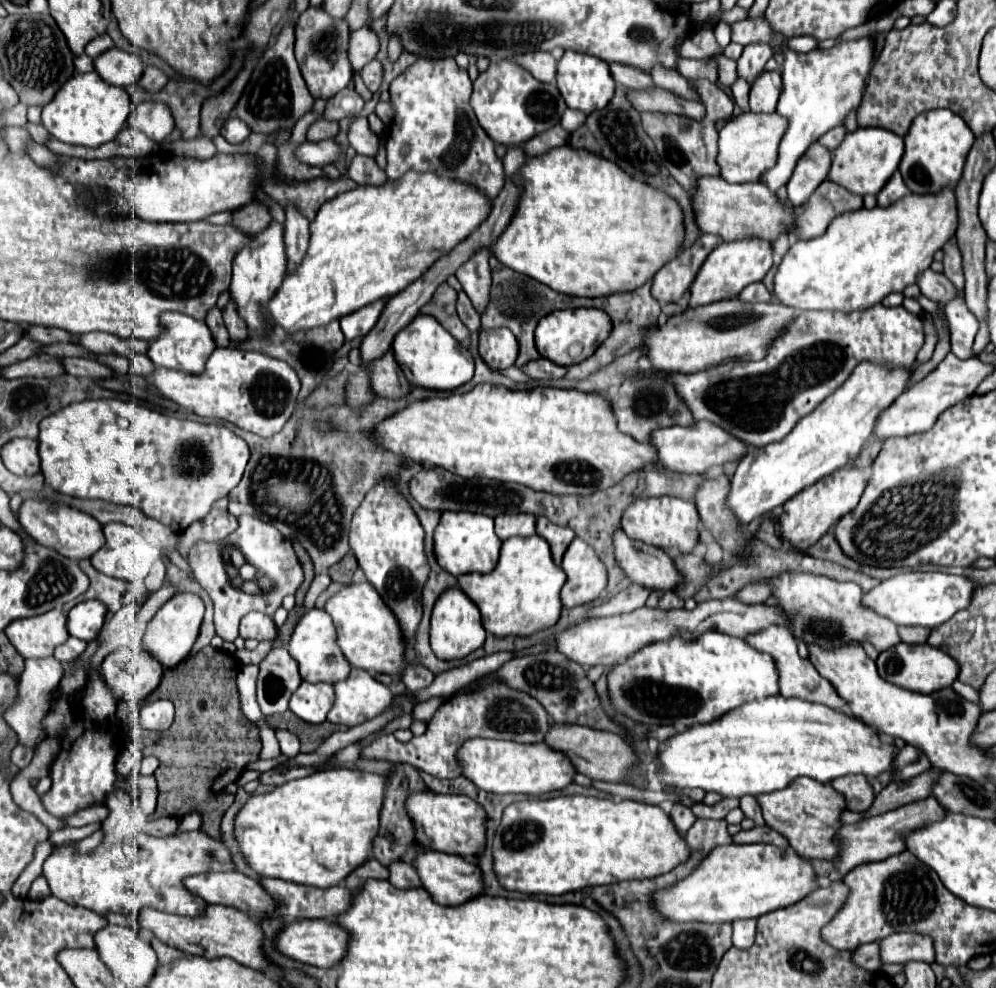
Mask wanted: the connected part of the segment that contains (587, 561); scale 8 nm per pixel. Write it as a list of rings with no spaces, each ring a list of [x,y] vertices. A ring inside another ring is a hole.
[[[579,538],[569,544],[561,566],[567,574],[567,580],[561,588],[563,608],[589,604],[597,600],[607,586],[603,562],[597,558],[595,550]]]

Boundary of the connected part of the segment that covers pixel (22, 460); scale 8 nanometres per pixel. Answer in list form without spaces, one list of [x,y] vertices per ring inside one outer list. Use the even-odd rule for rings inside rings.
[[[13,438],[9,444],[5,444],[5,448],[1,448],[1,458],[9,472],[17,476],[33,476],[39,472],[37,440]]]

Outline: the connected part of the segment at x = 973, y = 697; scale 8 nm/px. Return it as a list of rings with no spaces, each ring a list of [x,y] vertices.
[[[955,680],[953,682],[953,686],[951,686],[957,694],[961,694],[965,700],[969,700],[969,702],[975,702],[975,704],[979,704],[979,692],[975,690],[975,688],[971,688],[971,686],[967,686],[967,684],[961,684],[959,680]]]

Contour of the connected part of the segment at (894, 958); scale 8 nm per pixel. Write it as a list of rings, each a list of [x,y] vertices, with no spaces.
[[[915,932],[891,934],[881,944],[881,958],[885,964],[905,964],[905,960],[925,960],[927,964],[935,962],[933,940]]]

